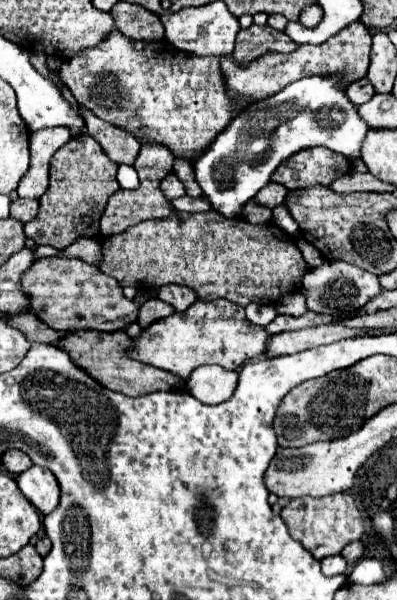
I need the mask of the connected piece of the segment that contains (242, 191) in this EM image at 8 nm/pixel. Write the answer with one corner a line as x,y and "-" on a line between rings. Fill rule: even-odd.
340,74
332,76
310,76
296,80
288,84
284,90
252,102
248,108
244,108
210,144
210,148
200,156
194,164
196,172
196,182
200,184
204,196
210,200
212,210
222,214
224,218
238,218
242,214
242,206
256,196
260,188
264,188
270,182
272,172
288,160
292,154
300,152
302,148
312,148
312,146
326,146
332,152
344,154
348,160
358,160
360,158
360,146
366,134
366,124
358,114
358,108
350,102
346,96
346,88
342,88

